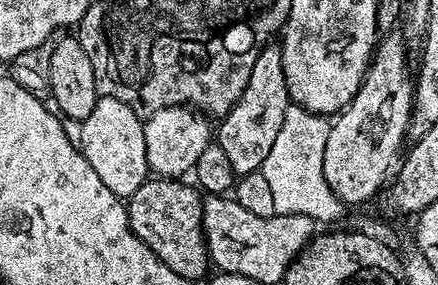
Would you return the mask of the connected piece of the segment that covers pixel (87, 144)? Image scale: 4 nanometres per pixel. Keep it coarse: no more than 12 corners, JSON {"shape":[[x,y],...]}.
{"shape":[[100,96],[79,148],[128,199],[148,180],[145,128],[129,105]]}

